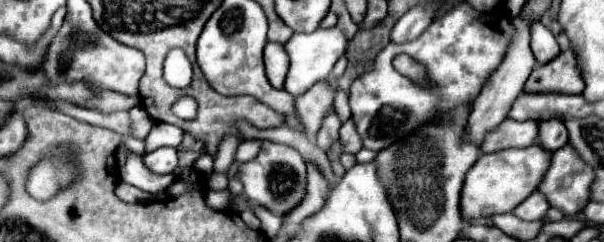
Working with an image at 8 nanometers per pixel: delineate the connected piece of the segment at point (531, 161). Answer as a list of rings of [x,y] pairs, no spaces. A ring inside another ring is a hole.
[[[531,144],[529,148],[509,148],[503,152],[483,154],[479,160],[467,170],[463,190],[461,190],[461,214],[463,220],[475,218],[493,218],[495,214],[513,212],[529,194],[535,192],[541,176],[549,168],[551,154],[545,152],[539,144]]]

